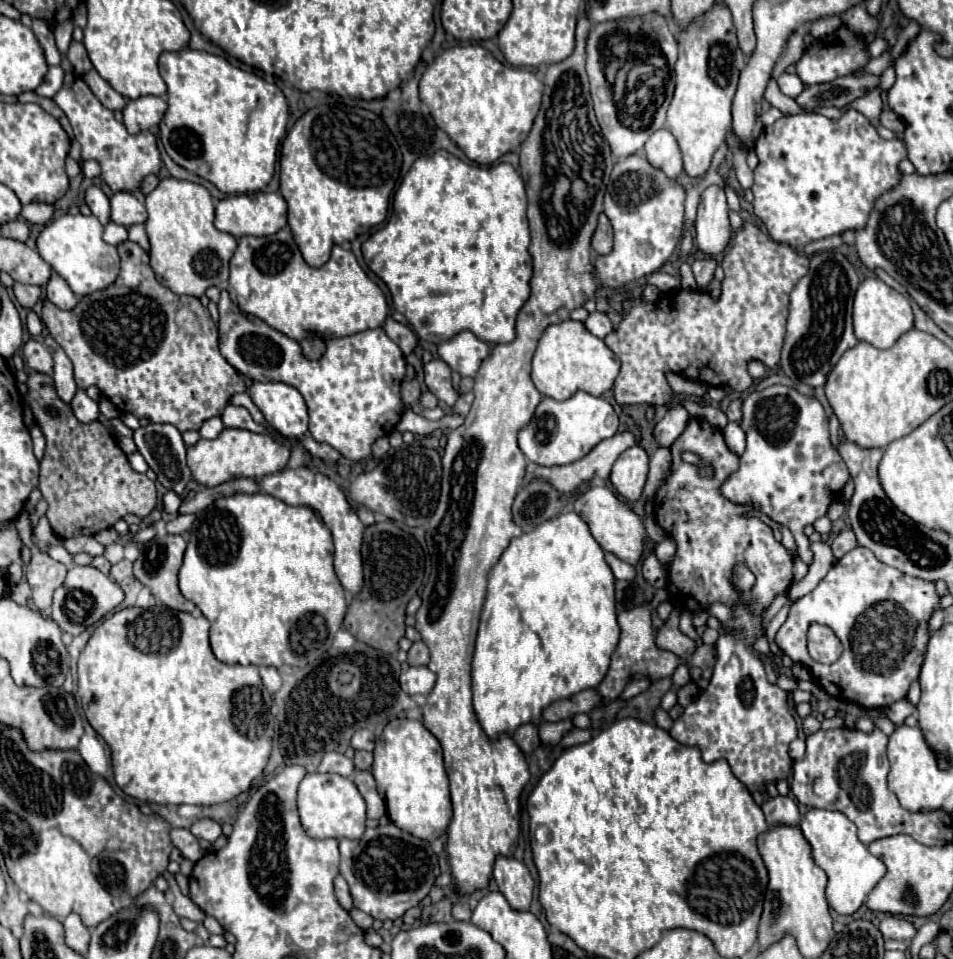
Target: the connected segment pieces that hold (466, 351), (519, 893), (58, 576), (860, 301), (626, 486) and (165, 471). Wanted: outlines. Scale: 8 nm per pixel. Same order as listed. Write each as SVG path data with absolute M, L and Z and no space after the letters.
M461 331L439 345L439 357L461 377L475 379L483 359L489 355L489 345L481 341L473 331Z
M499 857L493 867L493 877L499 885L499 891L515 911L529 911L535 883L521 861Z
M35 551L31 563L27 565L27 581L33 591L33 605L39 611L47 611L53 601L53 593L57 587L63 585L67 567L63 563L53 561L49 555Z
M867 277L861 281L857 293L855 293L855 303L853 303L853 327L855 327L855 337L859 341L865 341L873 347L887 349L897 343L897 339L913 329L913 309L911 303L905 295L897 293L889 285L885 285L877 277Z
M633 445L631 449L623 451L615 461L611 469L611 483L615 491L627 501L641 499L645 477L647 477L647 463L649 463L649 457L639 445Z
M151 423L147 427L139 427L133 433L133 441L139 449L139 453L145 457L145 461L149 463L149 467L157 473L159 483L169 489L175 491L177 495L183 495L185 487L191 483L191 469L187 467L187 449L185 443L181 439L181 433L173 427L173 425L161 425L161 423Z

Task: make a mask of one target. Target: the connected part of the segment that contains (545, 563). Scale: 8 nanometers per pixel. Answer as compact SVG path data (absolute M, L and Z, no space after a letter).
M569 511L515 537L491 569L471 665L473 709L491 741L503 733L515 733L525 723L539 725L541 711L551 703L583 689L599 687L605 679L609 657L619 641L619 625L615 615L615 577L603 553L587 523Z

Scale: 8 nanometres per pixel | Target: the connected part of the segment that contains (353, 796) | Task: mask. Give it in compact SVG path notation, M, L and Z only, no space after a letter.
M307 773L299 785L299 817L301 825L313 839L361 839L367 821L367 805L361 797L357 785L349 777L341 775L323 775L323 773Z

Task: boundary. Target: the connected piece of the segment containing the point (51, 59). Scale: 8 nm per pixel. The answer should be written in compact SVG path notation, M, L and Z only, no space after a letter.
M35 19L33 25L31 25L31 31L33 31L33 35L37 37L37 41L39 41L41 49L43 49L43 55L45 55L47 63L49 63L49 65L59 65L61 53L59 53L57 47L55 47L55 39L53 39L53 29L51 29L51 25L47 25L47 23L41 21L41 19Z

